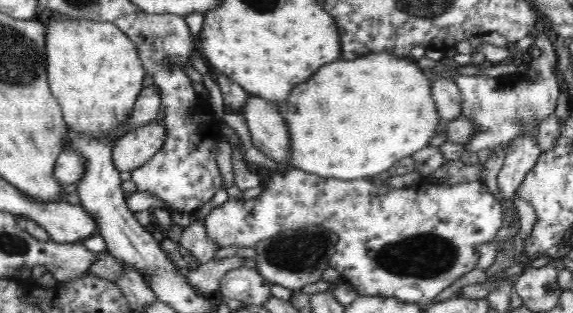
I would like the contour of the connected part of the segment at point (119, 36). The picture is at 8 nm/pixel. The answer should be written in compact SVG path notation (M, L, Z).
M97 18L55 19L57 21L51 21L44 31L47 43L47 77L50 92L59 102L66 126L71 130L93 134L95 138L107 134L118 136L120 125L128 118L131 109L136 105L136 98L144 88L142 83L146 73L135 44L119 26L110 21L99 21Z

